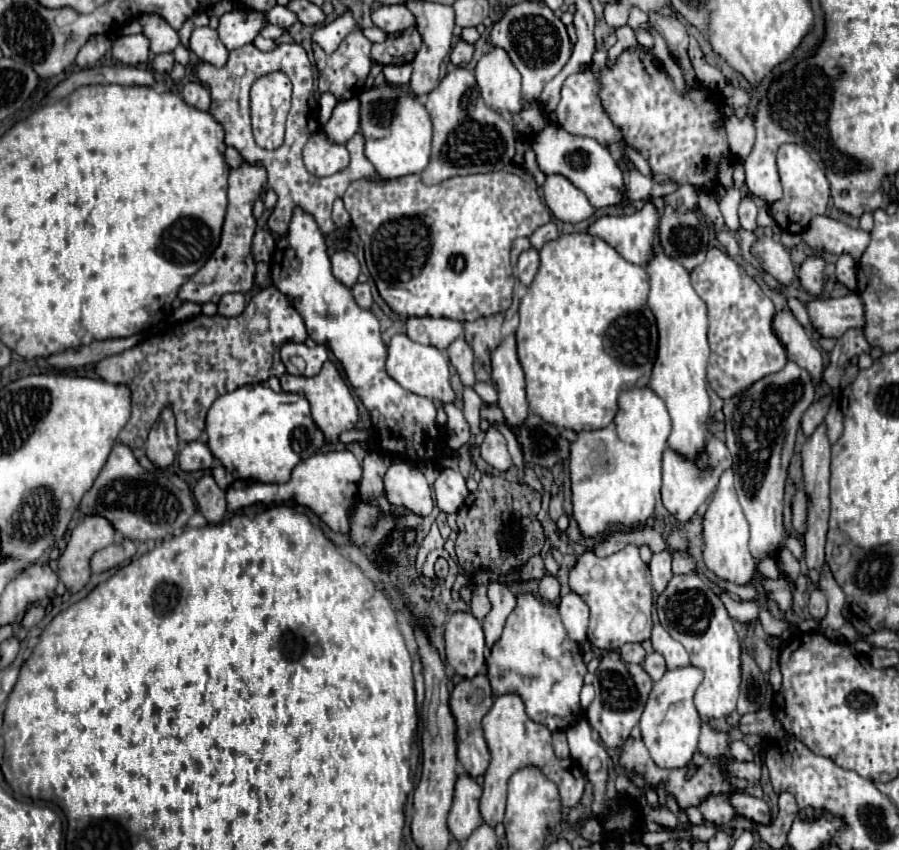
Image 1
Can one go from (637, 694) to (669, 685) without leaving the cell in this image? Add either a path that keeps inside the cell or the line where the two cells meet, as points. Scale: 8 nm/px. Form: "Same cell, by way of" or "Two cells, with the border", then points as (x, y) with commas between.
Two cells, with the border (638, 727), (640, 724), (641, 715), (643, 714), (649, 693), (651, 692), (654, 682)

